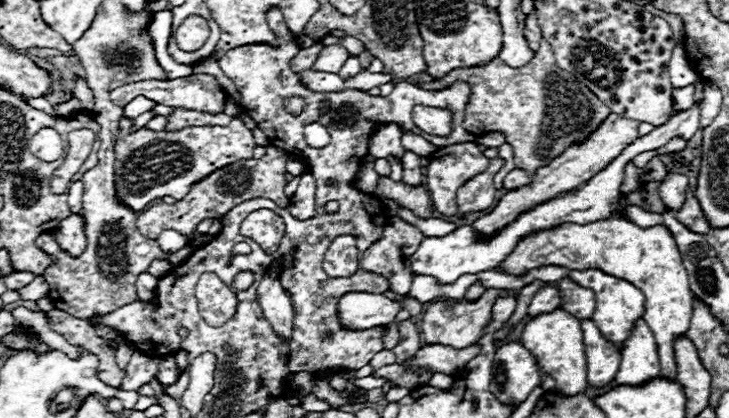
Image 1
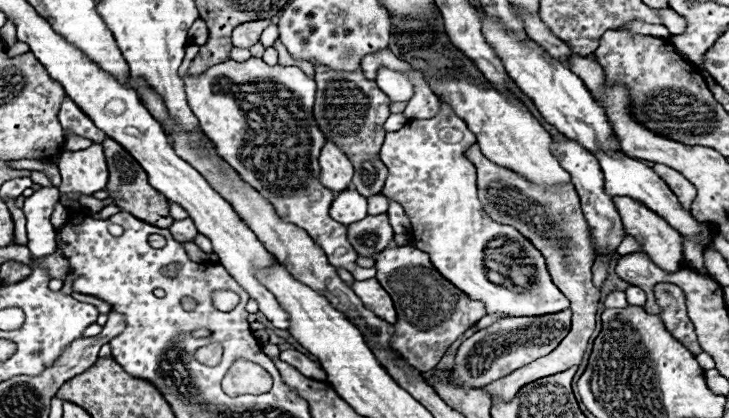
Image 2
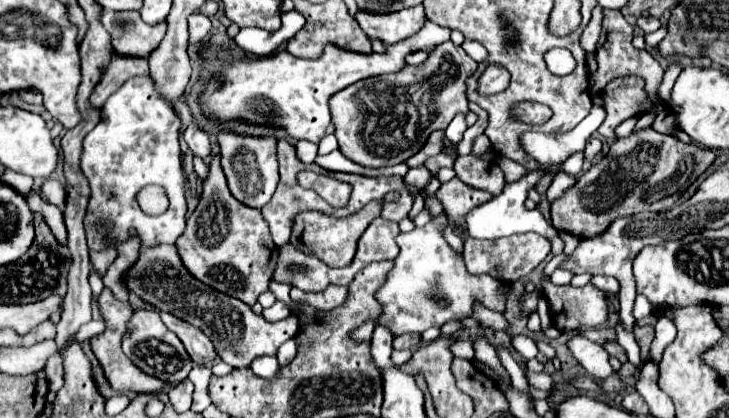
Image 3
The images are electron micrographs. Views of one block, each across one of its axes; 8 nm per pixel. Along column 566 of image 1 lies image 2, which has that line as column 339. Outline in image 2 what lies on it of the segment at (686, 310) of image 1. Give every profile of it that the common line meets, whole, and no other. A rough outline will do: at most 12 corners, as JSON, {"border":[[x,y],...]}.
{"border":[[228,60],[188,104],[216,152],[334,268],[356,264],[320,182],[316,82]]}

